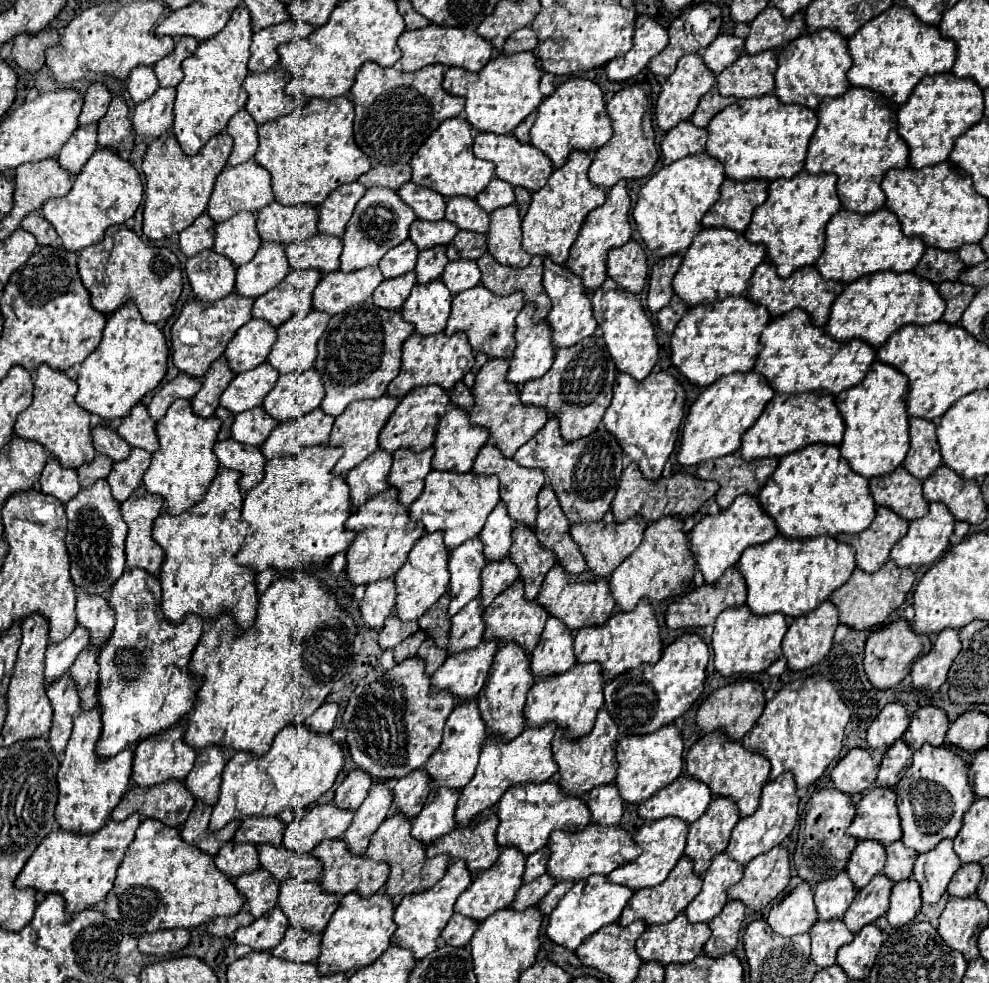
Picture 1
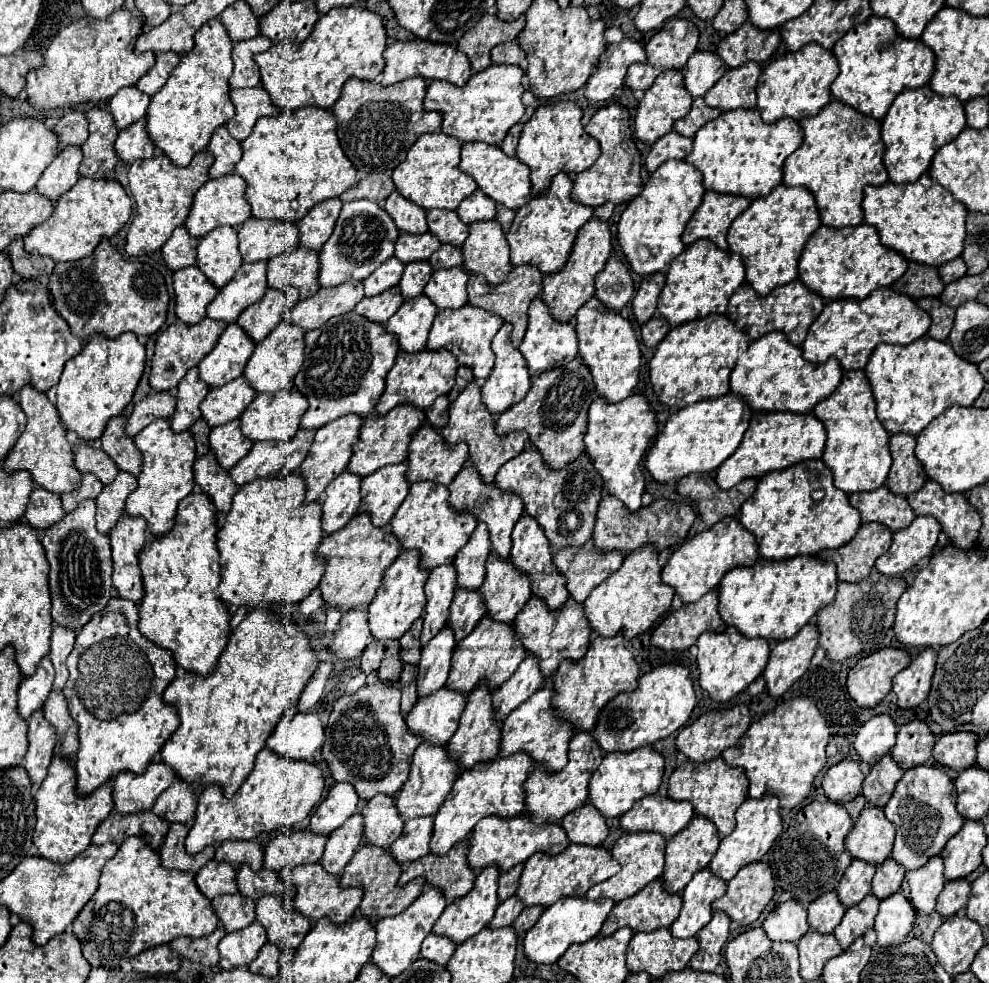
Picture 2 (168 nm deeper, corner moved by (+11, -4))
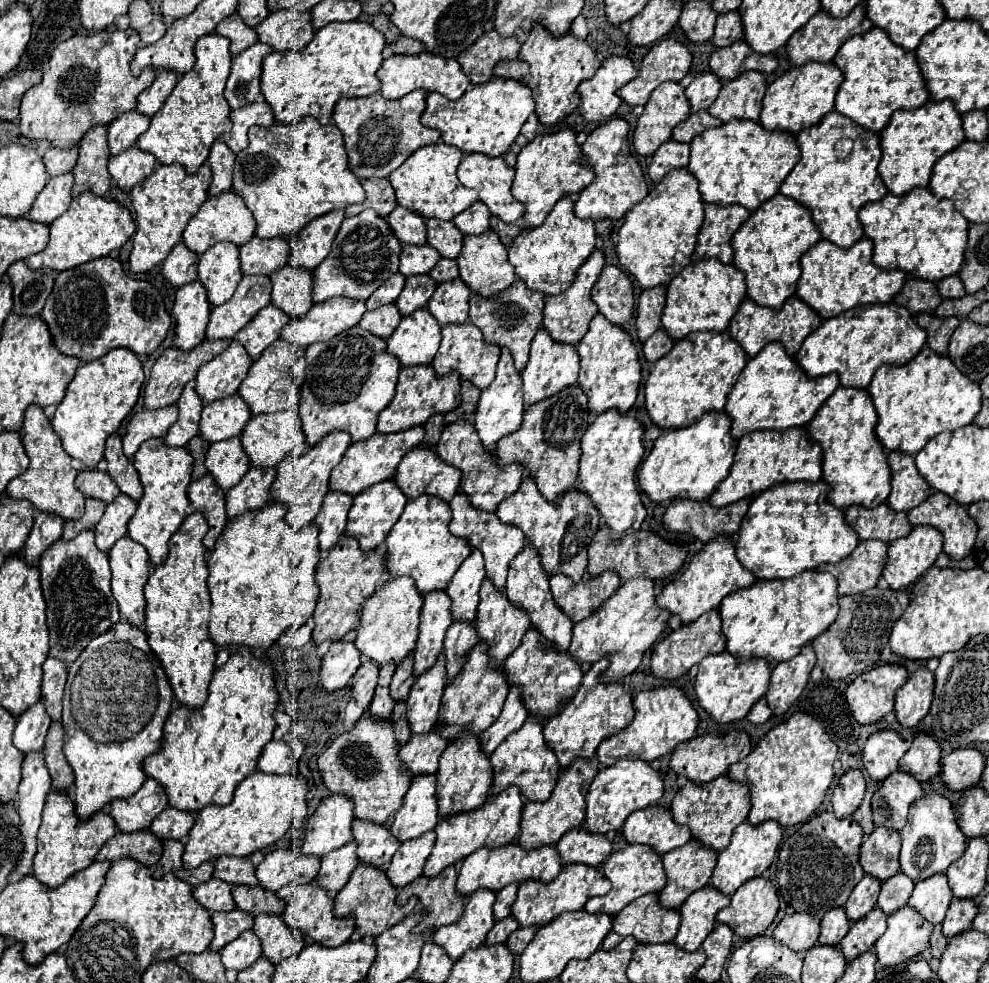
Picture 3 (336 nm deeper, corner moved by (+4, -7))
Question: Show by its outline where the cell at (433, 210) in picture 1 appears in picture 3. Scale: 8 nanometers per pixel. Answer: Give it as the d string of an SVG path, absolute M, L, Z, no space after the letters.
M396 207L392 215L388 215L388 225L404 245L424 245L426 243L426 221L420 215L406 211L404 207Z

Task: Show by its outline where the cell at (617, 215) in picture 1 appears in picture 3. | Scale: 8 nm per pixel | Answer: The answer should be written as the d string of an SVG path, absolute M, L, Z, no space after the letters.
M594 251L586 263L578 269L578 277L576 281L560 295L548 295L546 297L546 305L544 305L544 323L542 327L552 335L554 341L558 343L566 343L566 345L576 345L588 331L588 323L592 321L592 317L598 315L598 307L592 303L590 291L596 283L596 279L600 277L600 271L604 269L604 253L602 251Z

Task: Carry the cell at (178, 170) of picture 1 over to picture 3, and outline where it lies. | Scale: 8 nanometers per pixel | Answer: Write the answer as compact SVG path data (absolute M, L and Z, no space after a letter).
M158 165L154 175L146 179L140 187L134 187L130 193L134 211L136 211L136 233L134 233L134 249L130 253L130 271L146 273L158 263L162 263L172 247L182 241L182 231L188 221L198 213L200 205L208 197L208 187L212 181L212 173L208 165L202 165L198 173L188 175L180 165Z

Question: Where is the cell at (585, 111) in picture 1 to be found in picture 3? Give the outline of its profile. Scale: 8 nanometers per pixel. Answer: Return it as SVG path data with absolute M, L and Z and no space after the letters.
M562 129L558 133L536 137L520 151L516 163L516 177L512 183L512 195L518 203L524 205L526 229L540 227L558 199L580 193L592 183L594 173L590 171L590 167L580 165L580 155L582 149L580 145L576 145L576 133L572 129Z

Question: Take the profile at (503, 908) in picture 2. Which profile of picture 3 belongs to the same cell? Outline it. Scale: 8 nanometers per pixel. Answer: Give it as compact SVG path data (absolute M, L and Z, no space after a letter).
M512 917L510 919L502 919L500 923L496 923L492 929L490 929L490 933L488 933L488 937L486 937L486 945L496 945L496 943L504 943L506 939L508 939L508 935L512 933L512 931L516 931L518 927L516 927L516 923L512 923Z

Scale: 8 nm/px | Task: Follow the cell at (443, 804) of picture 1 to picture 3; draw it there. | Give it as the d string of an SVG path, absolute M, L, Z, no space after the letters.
M428 831L418 839L410 839L408 843L402 843L386 869L388 881L394 887L404 887L412 883L416 877L420 877L424 863L434 847L434 841L436 841L436 833Z

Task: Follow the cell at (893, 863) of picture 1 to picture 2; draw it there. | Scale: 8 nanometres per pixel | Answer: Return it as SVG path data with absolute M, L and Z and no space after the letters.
M887 858L883 864L877 866L877 874L871 882L871 886L873 886L871 892L879 900L883 900L901 888L903 876L905 876L905 868L901 864L897 864L893 858Z

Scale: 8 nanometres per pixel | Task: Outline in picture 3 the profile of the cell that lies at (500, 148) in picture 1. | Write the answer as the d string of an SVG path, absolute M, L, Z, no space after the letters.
M480 153L464 155L464 159L458 167L458 179L464 187L474 189L478 193L478 199L488 207L488 211L492 215L500 217L504 223L514 223L518 217L522 217L524 207L520 207L520 203L516 203L512 199L512 193L510 193L514 169L510 169L502 157L486 157L486 155L480 155Z

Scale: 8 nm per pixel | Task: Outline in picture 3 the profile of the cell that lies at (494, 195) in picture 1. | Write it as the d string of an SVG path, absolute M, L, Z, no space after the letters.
M478 201L478 203L470 205L466 211L462 211L454 219L454 223L464 235L480 235L480 233L488 231L488 227L490 227L490 211L486 207L482 207L482 203Z

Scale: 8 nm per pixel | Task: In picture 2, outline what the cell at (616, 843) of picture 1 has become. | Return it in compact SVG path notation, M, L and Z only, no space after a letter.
M571 844L567 850L563 850L557 856L537 852L525 862L525 870L519 878L519 888L517 896L521 896L521 902L525 906L551 906L557 902L561 896L585 896L585 892L593 886L599 884L613 874L621 870L621 864L617 864L611 856L609 850L603 846L585 846L585 844Z

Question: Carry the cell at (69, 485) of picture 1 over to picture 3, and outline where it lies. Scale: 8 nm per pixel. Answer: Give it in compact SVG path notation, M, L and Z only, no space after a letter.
M36 511L34 515L34 527L30 531L30 537L24 547L24 561L28 565L36 565L40 561L40 555L62 537L64 521L56 519L56 515L44 515L42 511Z

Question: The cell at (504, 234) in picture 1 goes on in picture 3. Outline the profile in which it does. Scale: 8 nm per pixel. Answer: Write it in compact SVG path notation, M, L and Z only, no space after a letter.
M492 229L482 235L466 235L456 263L460 269L460 279L476 295L484 295L484 297L498 295L500 291L508 289L512 285L512 281L516 279L514 267L508 263L508 249L500 243L498 235L492 233Z

